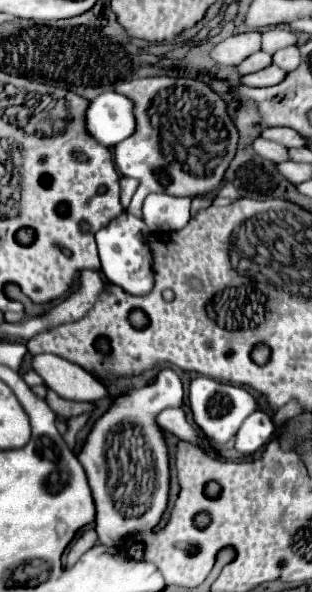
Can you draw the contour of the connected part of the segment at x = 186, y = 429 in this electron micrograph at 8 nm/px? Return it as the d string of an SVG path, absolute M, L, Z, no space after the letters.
M182 408L165 409L156 417L156 421L164 431L174 434L179 439L201 446L203 449L209 448L209 444L200 439L188 423Z

